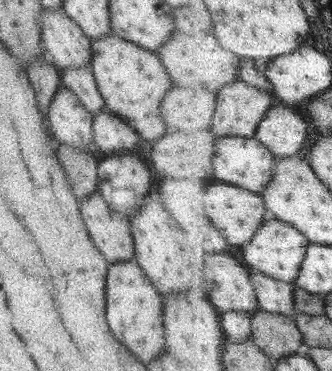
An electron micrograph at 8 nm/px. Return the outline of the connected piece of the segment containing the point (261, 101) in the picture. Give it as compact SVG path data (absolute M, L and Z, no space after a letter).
M240 80L217 92L217 104L211 131L216 138L224 136L256 137L256 130L272 108L268 90L258 90Z

